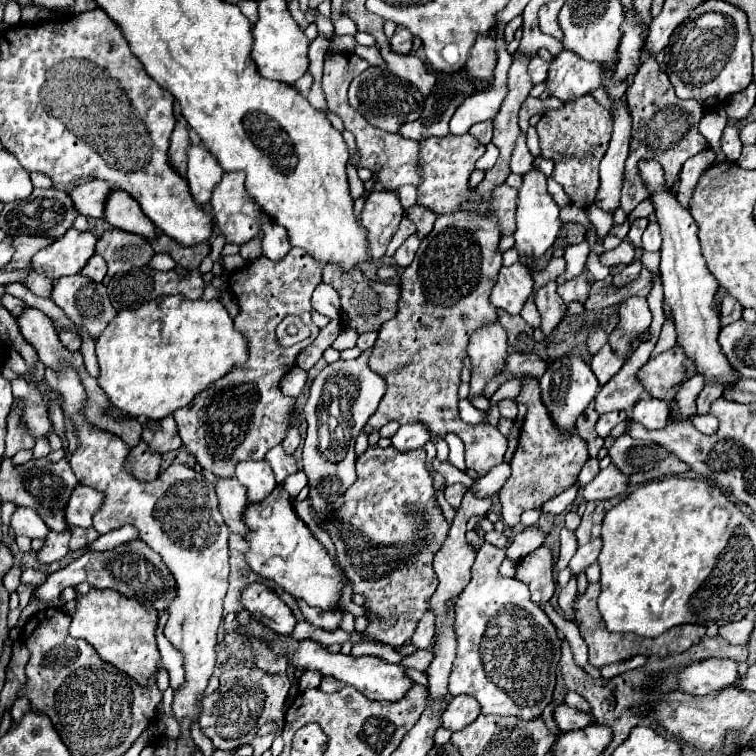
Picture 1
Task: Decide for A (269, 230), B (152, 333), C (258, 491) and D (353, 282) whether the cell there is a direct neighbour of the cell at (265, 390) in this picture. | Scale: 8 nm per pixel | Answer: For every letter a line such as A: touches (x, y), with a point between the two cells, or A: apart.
A: touches (277, 260)
B: touches (225, 374)
C: touches (246, 460)
D: touches (321, 273)

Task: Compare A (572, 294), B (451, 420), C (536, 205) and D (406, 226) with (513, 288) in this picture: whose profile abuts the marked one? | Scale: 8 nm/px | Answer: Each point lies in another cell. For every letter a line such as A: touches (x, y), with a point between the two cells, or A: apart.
A: apart
B: touches (492, 289)
C: touches (523, 264)
D: apart

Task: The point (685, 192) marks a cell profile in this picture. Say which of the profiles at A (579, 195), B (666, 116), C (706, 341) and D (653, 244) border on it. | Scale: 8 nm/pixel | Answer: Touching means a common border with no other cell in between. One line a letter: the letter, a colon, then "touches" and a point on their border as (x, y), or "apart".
A: apart
B: touches (688, 159)
C: touches (681, 203)
D: apart

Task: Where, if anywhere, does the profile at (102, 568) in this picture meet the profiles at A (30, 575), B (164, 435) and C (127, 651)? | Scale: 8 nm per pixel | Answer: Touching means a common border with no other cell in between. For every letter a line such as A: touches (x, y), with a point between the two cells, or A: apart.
A: touches (43, 582)
B: apart
C: touches (127, 597)

